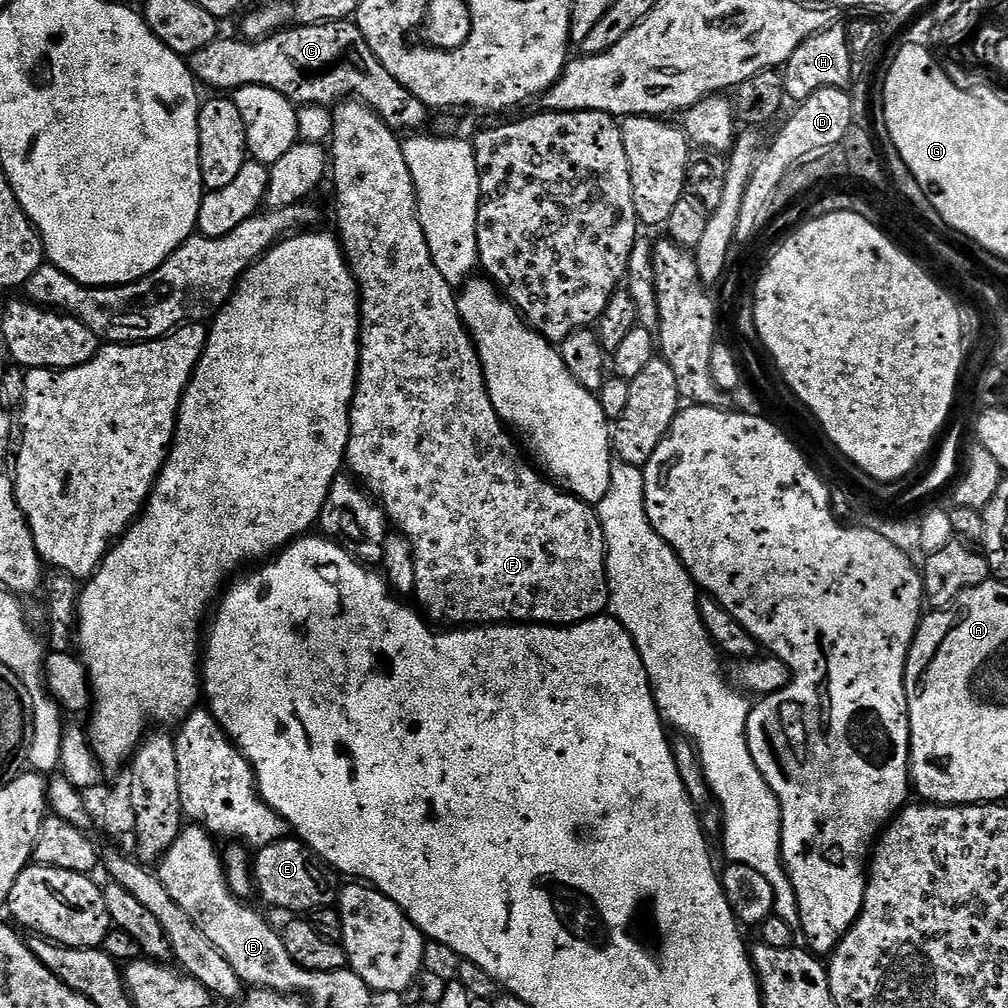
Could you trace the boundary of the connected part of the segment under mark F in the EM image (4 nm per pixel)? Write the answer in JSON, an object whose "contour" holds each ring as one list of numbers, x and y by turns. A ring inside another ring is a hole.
{"contour":[[342,100,331,109,331,113,330,180,332,176,332,184,336,187,335,231,338,233,340,247,344,249,344,259,348,261,348,267,360,290,360,372,356,376,356,393,352,399,346,464,351,475,379,500,395,531,402,533,412,544,415,603,429,621,437,625,444,624,440,626,487,626,509,622,571,626,601,615,608,607,608,565,604,551,604,531,597,509,591,504,585,504,572,493,561,490,551,479,541,475,531,463,528,465,524,461,525,453,520,453,515,442,507,436,509,433,506,425,490,402,484,371,480,369,480,355,476,353,476,345,472,343,456,305,457,293,453,285,448,284,442,274,438,274,438,266,434,266,430,258,430,246,426,246,426,234,422,230,416,209,414,178,410,178,410,166,406,166,401,137,360,100]]}

